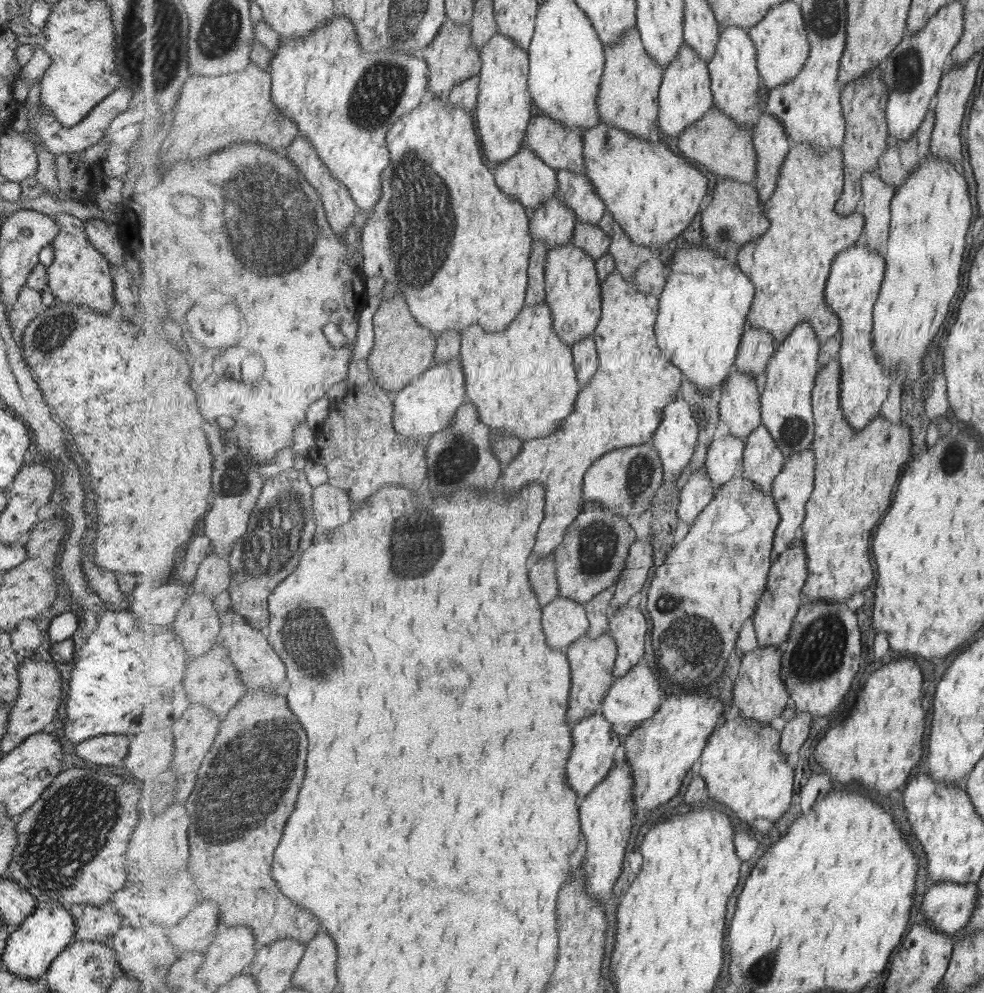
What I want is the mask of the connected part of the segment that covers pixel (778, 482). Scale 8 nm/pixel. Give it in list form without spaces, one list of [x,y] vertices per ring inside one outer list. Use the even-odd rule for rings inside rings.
[[[809,448],[797,455],[791,455],[778,475],[772,486],[772,495],[780,508],[782,519],[780,526],[776,530],[774,551],[772,552],[773,561],[776,561],[779,555],[789,550],[792,543],[800,537],[800,530],[807,516],[806,508],[810,502],[811,495],[814,494],[816,475],[815,451]]]

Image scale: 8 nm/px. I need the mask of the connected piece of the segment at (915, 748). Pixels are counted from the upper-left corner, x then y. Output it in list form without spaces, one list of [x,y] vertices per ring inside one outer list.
[[[909,658],[895,660],[871,673],[845,724],[841,722],[837,728],[826,732],[815,748],[815,758],[821,769],[829,772],[829,776],[837,782],[857,782],[881,796],[889,796],[893,790],[905,788],[913,768],[923,758],[925,748],[923,736],[927,730],[927,712],[923,708],[923,680],[925,676],[921,668]]]

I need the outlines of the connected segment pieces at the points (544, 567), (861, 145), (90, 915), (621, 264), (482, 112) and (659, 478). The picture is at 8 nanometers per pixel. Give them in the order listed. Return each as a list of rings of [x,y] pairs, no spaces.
[[[556,550],[551,554],[541,557],[531,566],[531,584],[537,590],[537,596],[541,600],[542,606],[547,606],[554,601],[560,592],[559,579],[556,563]]]
[[[885,66],[871,69],[861,79],[846,84],[842,89],[843,112],[846,116],[846,139],[844,140],[844,193],[836,204],[840,215],[850,215],[861,207],[863,196],[862,178],[866,172],[879,168],[880,160],[889,146],[890,124],[887,118],[887,107],[890,92],[884,79]]]
[[[115,893],[103,904],[91,908],[72,906],[71,913],[76,924],[73,941],[92,940],[97,944],[109,944],[113,948],[113,936],[124,922],[116,911]]]
[[[606,211],[599,225],[612,238],[609,253],[615,257],[616,270],[627,280],[633,281],[638,268],[644,262],[651,260],[651,257],[656,254],[656,250],[651,247],[644,247],[631,240],[631,237],[609,211]]]
[[[498,33],[481,51],[482,71],[476,112],[484,156],[491,164],[513,159],[524,147],[527,129],[532,119],[534,100],[530,93],[530,56],[514,38]]]
[[[652,442],[642,445],[620,448],[611,452],[607,452],[601,459],[595,462],[594,466],[587,471],[584,479],[584,503],[595,501],[601,504],[603,509],[609,509],[616,512],[619,516],[639,516],[645,510],[649,511],[649,507],[653,502],[655,490],[664,482],[664,466],[659,451]]]

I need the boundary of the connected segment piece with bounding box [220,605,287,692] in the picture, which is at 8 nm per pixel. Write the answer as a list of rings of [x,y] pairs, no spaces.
[[[229,606],[227,612],[220,617],[223,632],[220,632],[225,644],[231,648],[231,658],[235,666],[241,672],[241,678],[245,684],[261,684],[265,692],[273,692],[279,688],[281,682],[287,678],[287,666],[281,660],[281,656],[275,652],[275,648],[267,640],[267,631],[259,630],[247,622],[244,615],[239,614],[233,606]]]

